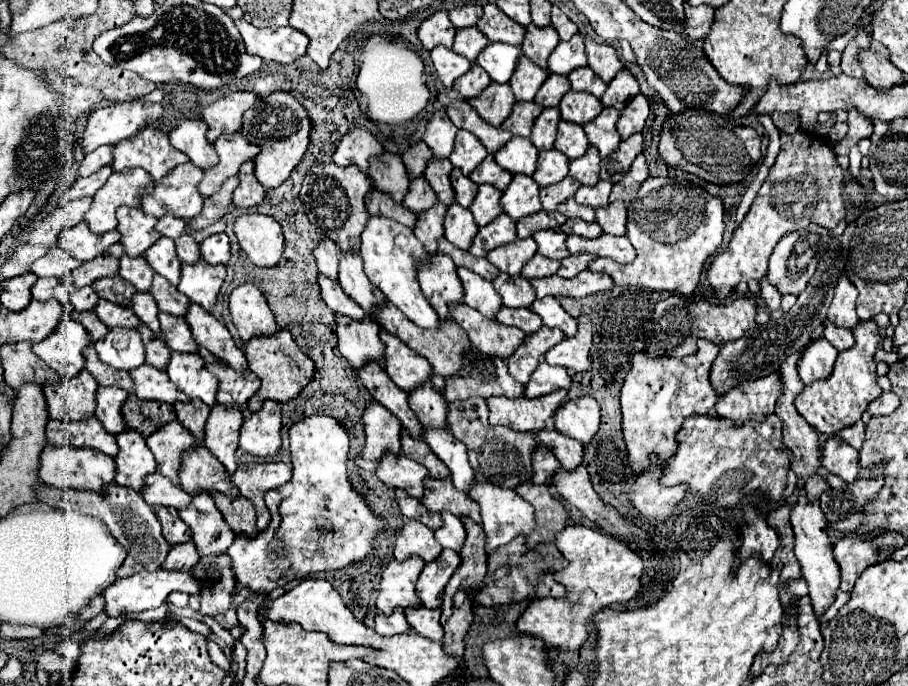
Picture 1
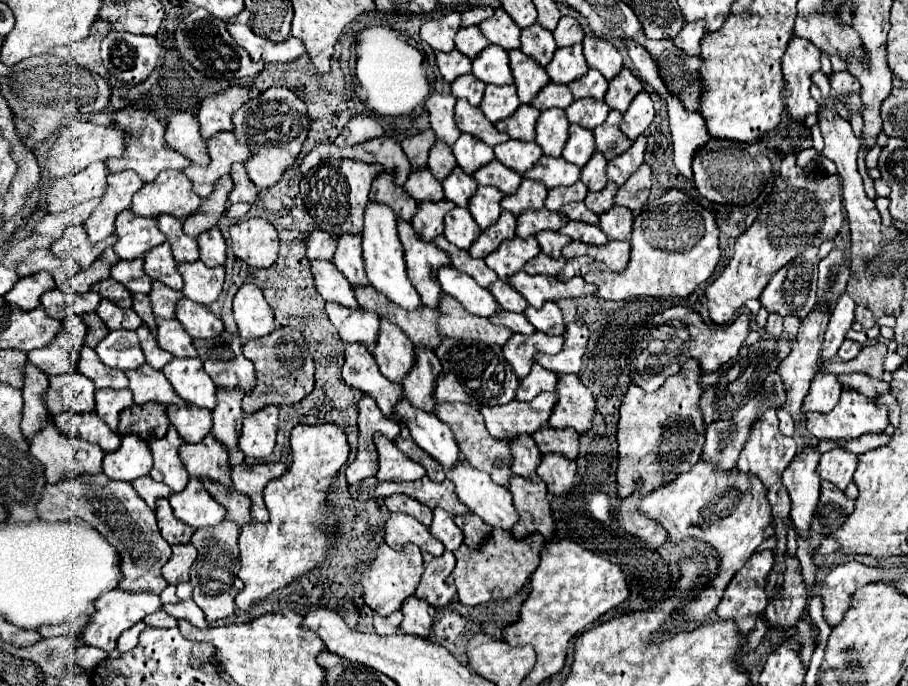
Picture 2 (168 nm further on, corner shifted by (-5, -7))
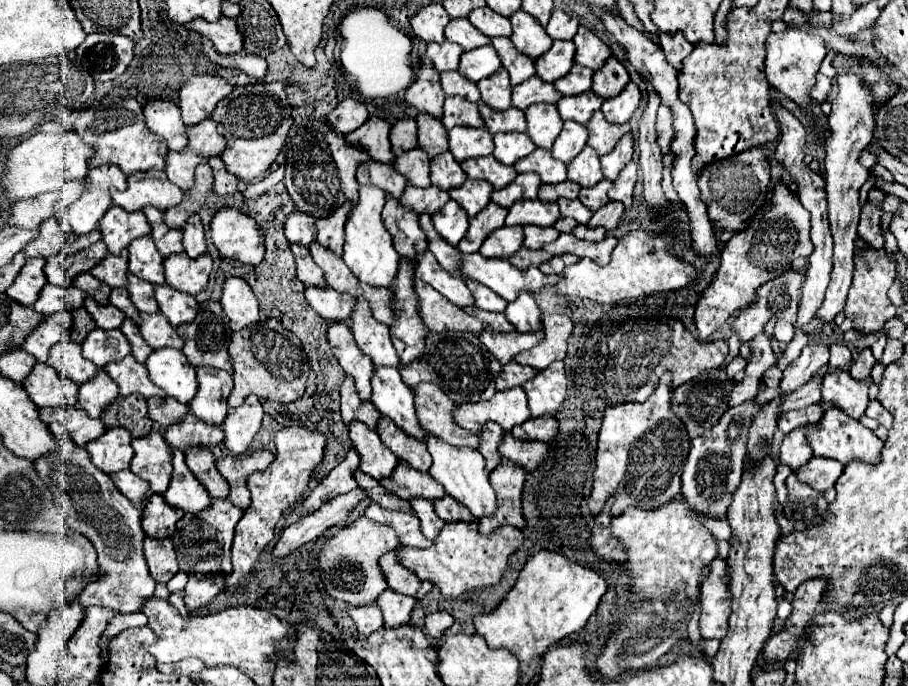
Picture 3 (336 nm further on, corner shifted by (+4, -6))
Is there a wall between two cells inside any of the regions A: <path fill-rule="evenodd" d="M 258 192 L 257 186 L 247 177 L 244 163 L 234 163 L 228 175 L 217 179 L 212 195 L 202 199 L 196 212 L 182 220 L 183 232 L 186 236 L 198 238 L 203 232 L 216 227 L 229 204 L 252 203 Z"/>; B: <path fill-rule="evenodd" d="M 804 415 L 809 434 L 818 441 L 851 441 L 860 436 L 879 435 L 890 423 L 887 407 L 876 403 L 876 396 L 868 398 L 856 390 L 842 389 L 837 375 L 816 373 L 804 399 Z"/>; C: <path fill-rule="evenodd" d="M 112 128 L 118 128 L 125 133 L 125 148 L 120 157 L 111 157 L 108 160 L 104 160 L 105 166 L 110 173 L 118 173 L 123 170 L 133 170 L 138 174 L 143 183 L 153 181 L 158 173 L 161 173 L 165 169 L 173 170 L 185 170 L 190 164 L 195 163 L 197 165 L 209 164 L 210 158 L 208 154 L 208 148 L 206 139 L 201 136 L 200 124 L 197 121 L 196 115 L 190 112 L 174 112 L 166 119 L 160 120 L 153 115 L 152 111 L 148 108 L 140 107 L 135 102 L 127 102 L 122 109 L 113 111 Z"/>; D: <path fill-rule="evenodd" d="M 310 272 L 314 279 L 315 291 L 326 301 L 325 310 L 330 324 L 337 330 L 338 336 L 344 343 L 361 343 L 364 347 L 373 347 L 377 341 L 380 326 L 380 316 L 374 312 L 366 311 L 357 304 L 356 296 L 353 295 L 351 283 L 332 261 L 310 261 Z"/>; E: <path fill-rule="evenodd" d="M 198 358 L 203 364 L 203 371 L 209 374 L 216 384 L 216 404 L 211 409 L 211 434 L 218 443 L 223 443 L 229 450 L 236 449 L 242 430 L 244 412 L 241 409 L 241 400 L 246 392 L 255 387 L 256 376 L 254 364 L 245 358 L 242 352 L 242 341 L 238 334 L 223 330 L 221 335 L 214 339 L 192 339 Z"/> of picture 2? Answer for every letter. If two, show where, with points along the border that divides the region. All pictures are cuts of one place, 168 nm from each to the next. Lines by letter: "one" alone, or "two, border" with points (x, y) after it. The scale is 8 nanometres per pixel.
A: two, border (228, 174), (233, 184), (232, 190), (227, 196), (229, 203)
B: two, border (842, 389), (838, 400), (829, 411), (824, 413), (810, 411), (805, 416)
C: two, border (164, 121), (164, 139), (166, 143), (182, 153), (191, 163)
D: two, border (326, 301), (332, 300), (347, 307), (358, 307)
E: two, border (216, 387), (239, 386), (245, 392)

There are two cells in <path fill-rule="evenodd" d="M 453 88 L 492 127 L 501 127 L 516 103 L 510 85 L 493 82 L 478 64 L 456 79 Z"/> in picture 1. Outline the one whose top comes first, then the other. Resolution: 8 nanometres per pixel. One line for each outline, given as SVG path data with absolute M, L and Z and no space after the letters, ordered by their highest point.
M473 64L470 70L456 79L453 88L462 95L464 100L469 100L480 96L480 93L487 89L491 83L493 81L488 73L484 72L480 65Z
M491 83L480 96L468 100L468 104L492 127L501 127L508 119L516 103L509 84Z

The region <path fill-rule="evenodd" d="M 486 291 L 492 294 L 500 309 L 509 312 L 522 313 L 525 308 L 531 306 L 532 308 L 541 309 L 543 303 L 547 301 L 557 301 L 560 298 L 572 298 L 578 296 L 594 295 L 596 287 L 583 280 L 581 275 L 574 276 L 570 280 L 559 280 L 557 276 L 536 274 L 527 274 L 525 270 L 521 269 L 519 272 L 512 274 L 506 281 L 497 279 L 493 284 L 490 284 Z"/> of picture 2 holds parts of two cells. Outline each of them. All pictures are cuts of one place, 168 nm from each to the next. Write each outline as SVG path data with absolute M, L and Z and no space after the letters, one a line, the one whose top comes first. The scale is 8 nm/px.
M521 269L506 279L509 286L525 298L528 306L541 309L547 301L557 301L560 298L594 295L596 287L583 280L581 275L570 280L559 280L557 276L527 274Z
M497 279L486 288L486 291L492 294L494 300L499 304L500 309L522 313L527 308L528 303L525 298L509 286L507 281Z

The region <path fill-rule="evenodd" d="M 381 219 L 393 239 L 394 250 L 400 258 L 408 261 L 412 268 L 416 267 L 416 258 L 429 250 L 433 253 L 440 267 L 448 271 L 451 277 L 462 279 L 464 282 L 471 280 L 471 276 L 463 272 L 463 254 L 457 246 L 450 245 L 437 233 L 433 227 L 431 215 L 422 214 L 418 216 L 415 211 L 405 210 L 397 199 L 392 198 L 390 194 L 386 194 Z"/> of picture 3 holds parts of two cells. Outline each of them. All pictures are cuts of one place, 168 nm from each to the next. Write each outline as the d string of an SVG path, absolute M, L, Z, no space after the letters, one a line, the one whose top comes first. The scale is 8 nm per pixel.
M386 194L381 219L393 239L394 250L400 258L416 267L416 258L428 251L428 241L421 231L419 216L412 210L405 210L397 199Z
M419 215L421 231L425 233L428 241L428 249L433 253L437 263L448 271L451 277L462 279L464 282L471 280L471 276L463 272L463 254L457 246L450 245L433 227L431 215Z

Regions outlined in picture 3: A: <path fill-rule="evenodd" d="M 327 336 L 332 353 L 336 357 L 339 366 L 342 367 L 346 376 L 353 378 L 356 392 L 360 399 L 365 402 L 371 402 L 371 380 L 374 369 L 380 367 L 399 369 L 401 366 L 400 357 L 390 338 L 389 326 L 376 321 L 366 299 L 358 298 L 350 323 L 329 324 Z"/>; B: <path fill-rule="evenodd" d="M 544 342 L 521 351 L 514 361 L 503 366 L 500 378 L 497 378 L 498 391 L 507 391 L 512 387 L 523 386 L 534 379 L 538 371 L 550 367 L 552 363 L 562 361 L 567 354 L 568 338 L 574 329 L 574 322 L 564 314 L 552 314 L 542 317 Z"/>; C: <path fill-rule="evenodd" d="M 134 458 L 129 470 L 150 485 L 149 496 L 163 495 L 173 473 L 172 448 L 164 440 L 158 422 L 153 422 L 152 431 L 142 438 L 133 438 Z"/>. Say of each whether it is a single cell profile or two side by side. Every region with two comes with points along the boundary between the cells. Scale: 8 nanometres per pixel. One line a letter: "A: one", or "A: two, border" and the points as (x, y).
A: two, border (350, 323), (350, 330), (356, 345), (371, 360), (374, 368)
B: two, border (514, 361), (533, 366), (538, 370)
C: one

